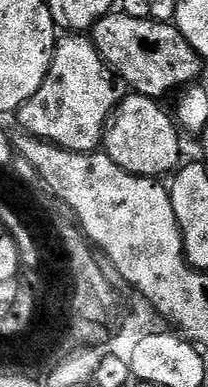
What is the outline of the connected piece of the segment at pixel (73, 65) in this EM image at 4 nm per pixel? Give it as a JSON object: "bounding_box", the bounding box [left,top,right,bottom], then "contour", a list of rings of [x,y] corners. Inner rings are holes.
{"bounding_box":[17,32,124,154],"contour":[[[70,32],[55,41],[54,59],[48,68],[48,76],[44,80],[44,84],[40,84],[40,88],[36,88],[36,96],[29,98],[17,110],[17,125],[21,129],[27,130],[32,136],[42,138],[53,146],[88,154],[101,147],[102,133],[106,122],[110,118],[110,113],[118,106],[123,97],[124,90],[119,79],[108,69],[106,61],[100,56],[93,41],[81,33]]]}

